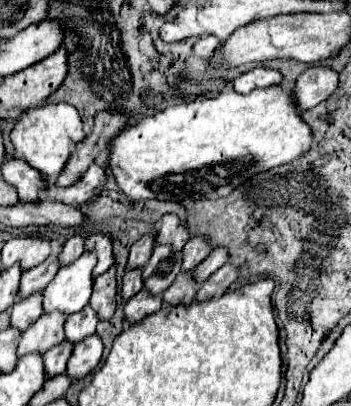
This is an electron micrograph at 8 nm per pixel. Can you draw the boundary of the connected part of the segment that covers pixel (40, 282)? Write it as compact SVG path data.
M49 255L41 265L33 267L33 269L27 269L21 277L21 289L19 289L19 295L21 297L27 297L35 291L43 291L49 281L55 277L55 273L59 271L59 259L55 255Z

